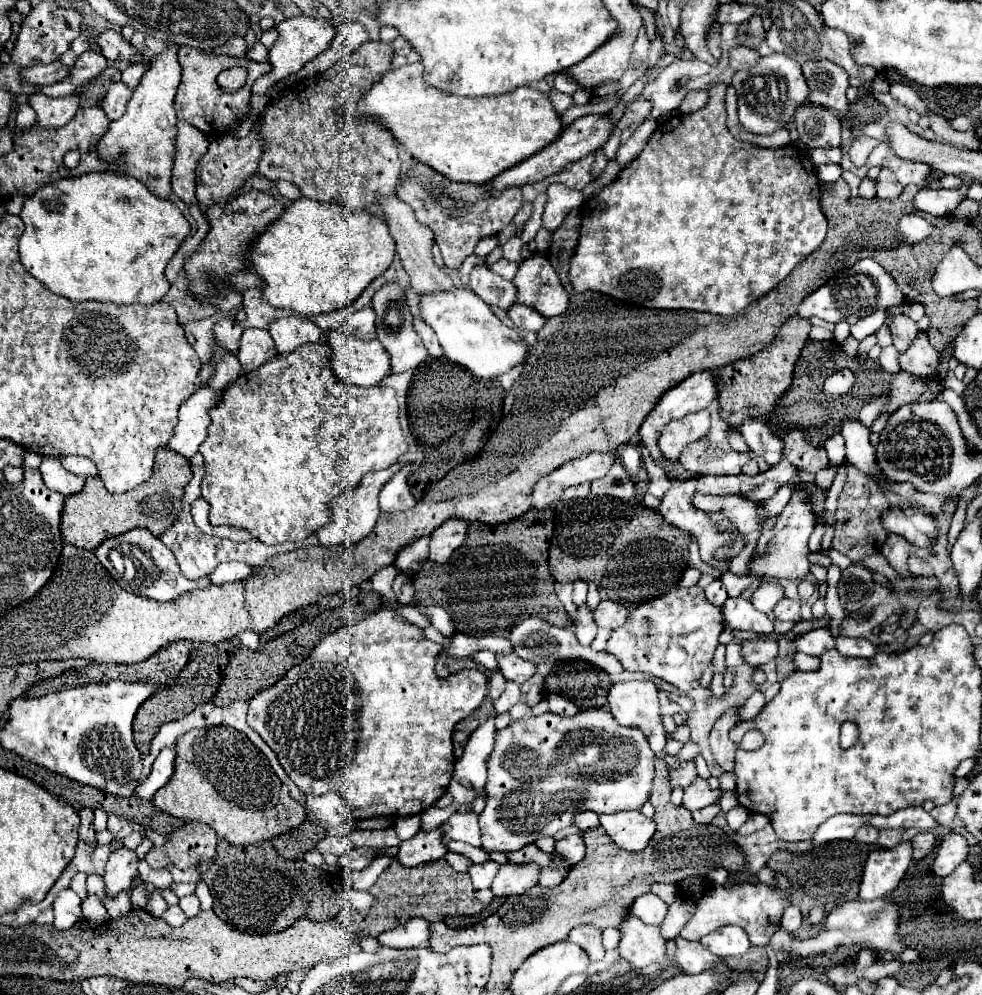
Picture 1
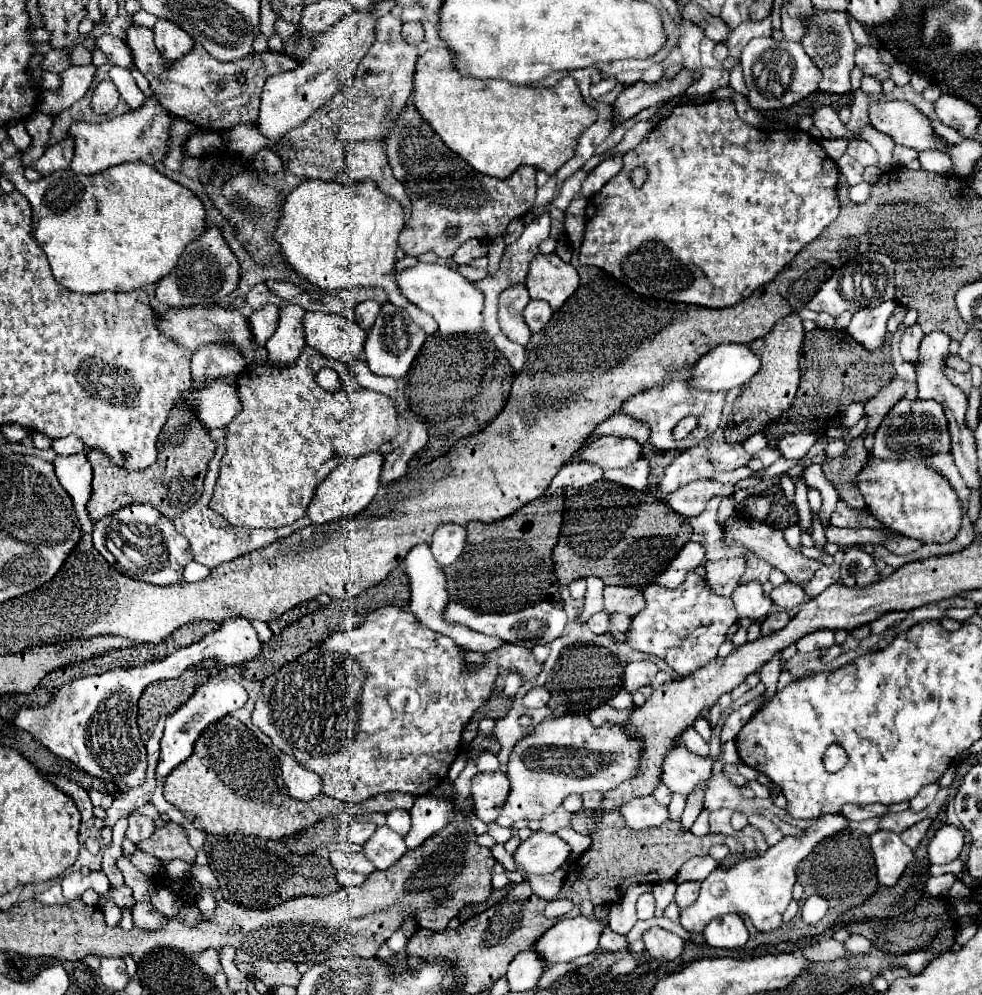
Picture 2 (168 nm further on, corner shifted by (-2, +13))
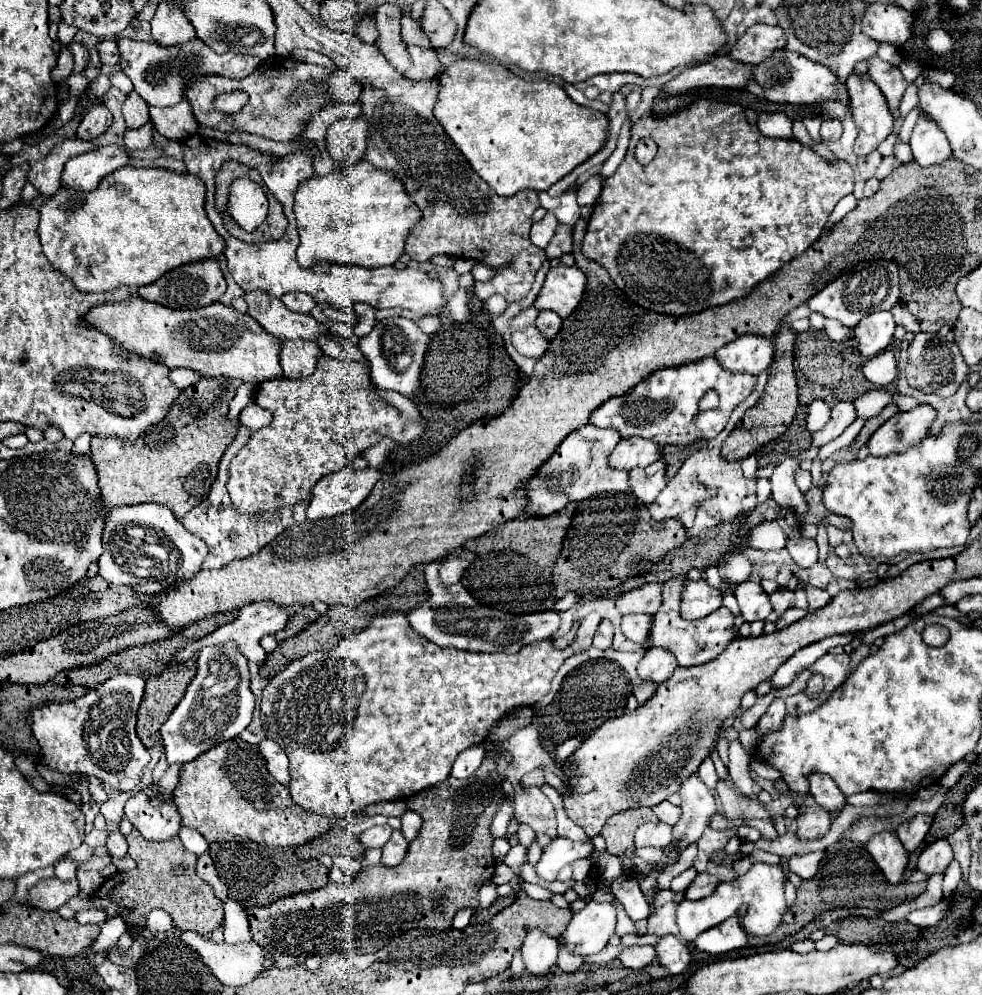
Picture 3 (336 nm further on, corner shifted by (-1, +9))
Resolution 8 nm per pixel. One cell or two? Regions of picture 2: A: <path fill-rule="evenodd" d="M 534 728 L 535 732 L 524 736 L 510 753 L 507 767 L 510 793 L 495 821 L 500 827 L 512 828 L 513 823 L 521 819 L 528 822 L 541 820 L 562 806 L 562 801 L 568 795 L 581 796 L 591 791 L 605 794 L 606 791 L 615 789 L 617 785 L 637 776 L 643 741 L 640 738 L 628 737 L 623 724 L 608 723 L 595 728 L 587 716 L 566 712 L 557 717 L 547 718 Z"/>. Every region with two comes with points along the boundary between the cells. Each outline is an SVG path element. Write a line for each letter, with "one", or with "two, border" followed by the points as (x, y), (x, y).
A: one

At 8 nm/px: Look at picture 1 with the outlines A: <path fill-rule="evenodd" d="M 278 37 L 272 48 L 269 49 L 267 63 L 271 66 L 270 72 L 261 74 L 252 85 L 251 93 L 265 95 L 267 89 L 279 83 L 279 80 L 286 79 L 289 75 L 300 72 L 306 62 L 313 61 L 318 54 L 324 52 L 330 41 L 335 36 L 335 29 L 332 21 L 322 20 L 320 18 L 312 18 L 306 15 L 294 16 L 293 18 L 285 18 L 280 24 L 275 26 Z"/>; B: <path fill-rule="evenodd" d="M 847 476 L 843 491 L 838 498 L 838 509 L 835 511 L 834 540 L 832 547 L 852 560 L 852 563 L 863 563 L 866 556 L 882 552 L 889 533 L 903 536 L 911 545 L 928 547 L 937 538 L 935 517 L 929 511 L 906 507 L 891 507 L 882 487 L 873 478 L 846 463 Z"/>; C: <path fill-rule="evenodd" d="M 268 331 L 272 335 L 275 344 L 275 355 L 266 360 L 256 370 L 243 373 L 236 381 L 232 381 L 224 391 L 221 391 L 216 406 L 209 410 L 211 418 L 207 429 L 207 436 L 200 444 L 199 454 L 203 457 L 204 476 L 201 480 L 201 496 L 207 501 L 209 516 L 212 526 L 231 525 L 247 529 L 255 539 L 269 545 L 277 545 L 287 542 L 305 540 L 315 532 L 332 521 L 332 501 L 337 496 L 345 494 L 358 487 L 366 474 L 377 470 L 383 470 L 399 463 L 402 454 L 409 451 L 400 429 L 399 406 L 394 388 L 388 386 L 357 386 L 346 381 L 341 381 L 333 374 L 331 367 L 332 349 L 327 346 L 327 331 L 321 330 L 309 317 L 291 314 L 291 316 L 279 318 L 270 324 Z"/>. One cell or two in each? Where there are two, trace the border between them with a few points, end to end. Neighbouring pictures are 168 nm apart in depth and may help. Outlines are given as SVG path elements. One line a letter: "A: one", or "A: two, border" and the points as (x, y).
A: one
B: two, border (890, 506), (881, 519), (881, 524), (888, 533)
C: two, border (326, 343), (303, 343), (286, 354), (276, 353)

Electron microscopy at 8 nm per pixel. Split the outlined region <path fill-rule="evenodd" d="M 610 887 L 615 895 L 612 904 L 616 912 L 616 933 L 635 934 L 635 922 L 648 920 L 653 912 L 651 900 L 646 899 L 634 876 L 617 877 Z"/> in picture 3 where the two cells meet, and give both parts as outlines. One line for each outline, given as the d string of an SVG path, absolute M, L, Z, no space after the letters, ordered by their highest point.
M634 876L617 877L610 887L633 922L648 920L653 912L651 900L646 899Z
M614 898L612 904L616 912L616 933L619 936L635 934L635 922L627 915L622 903L617 898Z

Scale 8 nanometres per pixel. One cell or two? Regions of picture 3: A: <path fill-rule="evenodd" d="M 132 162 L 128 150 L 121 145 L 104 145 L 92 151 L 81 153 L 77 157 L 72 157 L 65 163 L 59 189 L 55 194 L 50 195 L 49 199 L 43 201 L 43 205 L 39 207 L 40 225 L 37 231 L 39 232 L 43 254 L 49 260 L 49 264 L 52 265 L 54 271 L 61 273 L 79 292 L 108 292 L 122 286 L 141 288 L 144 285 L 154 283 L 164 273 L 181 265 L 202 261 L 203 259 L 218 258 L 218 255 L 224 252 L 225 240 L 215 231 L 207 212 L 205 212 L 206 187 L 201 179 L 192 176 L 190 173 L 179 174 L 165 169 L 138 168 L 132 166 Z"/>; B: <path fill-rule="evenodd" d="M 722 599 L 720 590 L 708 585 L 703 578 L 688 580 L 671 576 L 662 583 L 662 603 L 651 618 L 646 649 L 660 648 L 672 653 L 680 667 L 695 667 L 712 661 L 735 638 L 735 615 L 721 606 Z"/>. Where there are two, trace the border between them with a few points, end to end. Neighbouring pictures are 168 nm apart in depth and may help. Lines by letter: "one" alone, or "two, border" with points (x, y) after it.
A: two, border (130, 163), (107, 174), (91, 190), (82, 190), (61, 184)
B: two, border (687, 579), (683, 592), (680, 595), (680, 613), (684, 617), (699, 618), (721, 606)

